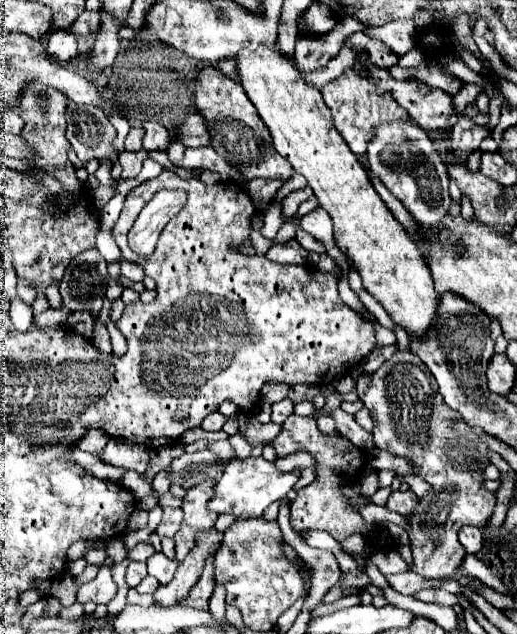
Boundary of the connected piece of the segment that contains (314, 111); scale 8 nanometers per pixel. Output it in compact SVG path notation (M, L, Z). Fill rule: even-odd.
M277 45L273 49L259 47L255 53L241 53L237 69L247 97L271 131L275 151L293 165L295 173L307 179L319 205L331 215L335 243L341 253L353 259L365 289L377 297L399 327L415 337L425 335L439 305L431 271L419 245L385 207L367 171L333 129L331 111L321 91L301 79L295 65L279 53Z

